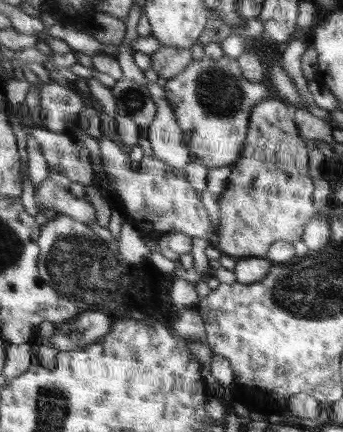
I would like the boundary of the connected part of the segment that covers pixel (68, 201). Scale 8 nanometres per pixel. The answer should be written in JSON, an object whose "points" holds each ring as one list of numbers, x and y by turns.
{"points":[[48,179,35,189,35,202,38,208,39,204,42,204,46,209,66,214,83,224,96,221,96,210,87,201,87,197,76,197,66,188,54,185]]}

